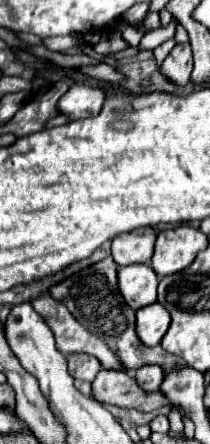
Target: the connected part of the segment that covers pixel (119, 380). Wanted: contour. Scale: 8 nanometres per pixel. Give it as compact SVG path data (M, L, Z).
M102 369L92 381L92 399L108 405L118 405L124 409L136 409L142 413L152 413L162 407L172 407L182 415L190 417L182 405L172 403L168 397L164 397L162 391L146 393L144 389L140 389L135 377L130 376L127 371Z

